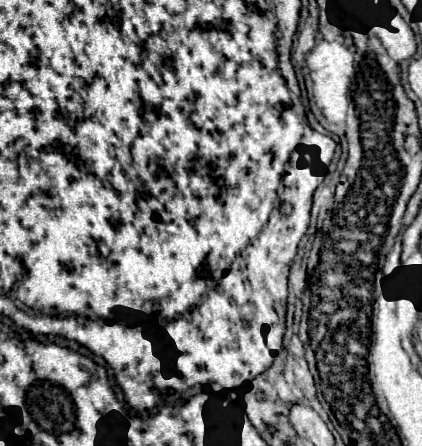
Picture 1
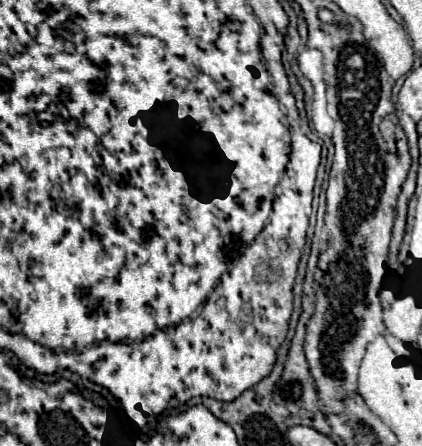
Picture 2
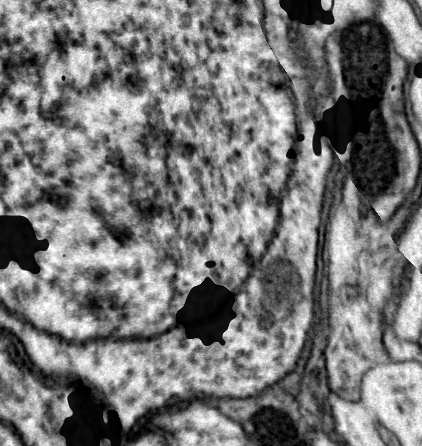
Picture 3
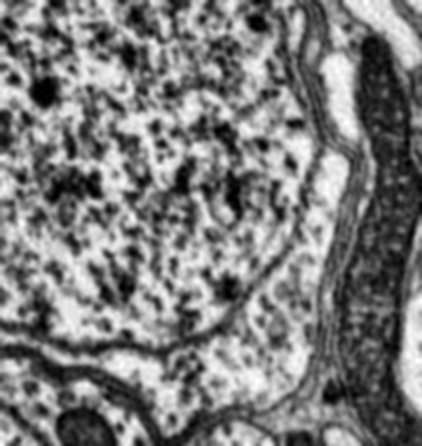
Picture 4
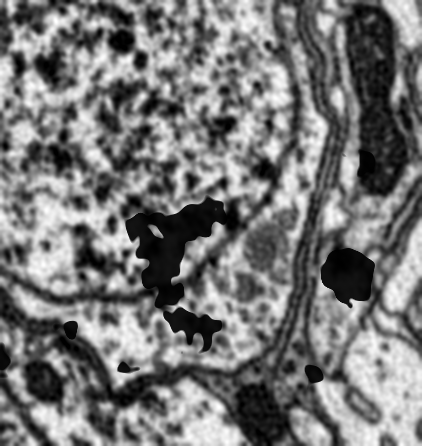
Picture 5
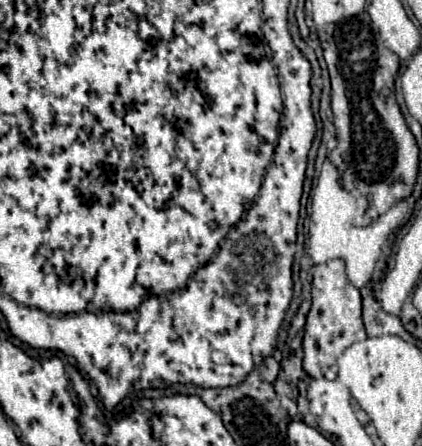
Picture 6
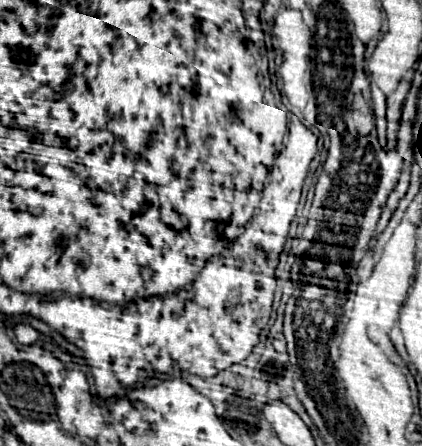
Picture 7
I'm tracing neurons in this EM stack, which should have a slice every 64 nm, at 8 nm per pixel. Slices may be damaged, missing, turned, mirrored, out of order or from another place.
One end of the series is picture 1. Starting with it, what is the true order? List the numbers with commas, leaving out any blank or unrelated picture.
1, 4, 7, 2, 5, 3, 6

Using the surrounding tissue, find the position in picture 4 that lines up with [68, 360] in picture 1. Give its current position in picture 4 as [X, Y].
[99, 389]

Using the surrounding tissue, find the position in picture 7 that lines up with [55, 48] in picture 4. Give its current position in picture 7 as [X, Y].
[39, 17]

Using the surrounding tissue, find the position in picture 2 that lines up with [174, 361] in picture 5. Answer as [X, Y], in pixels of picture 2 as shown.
[183, 394]

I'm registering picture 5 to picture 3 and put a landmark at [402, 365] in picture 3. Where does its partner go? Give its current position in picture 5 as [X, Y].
[387, 337]

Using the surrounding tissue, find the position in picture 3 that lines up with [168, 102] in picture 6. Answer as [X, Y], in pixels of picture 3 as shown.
[194, 131]

